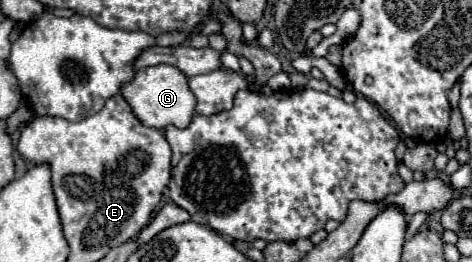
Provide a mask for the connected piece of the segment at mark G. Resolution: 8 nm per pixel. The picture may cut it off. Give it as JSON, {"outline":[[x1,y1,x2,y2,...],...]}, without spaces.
{"outline":[[159,64,159,66,137,70,135,80,123,86,121,96,131,104,133,114,149,128,157,128,157,130,165,130,167,126,187,128,195,116,197,102,195,96,191,94,187,76,171,64]]}

